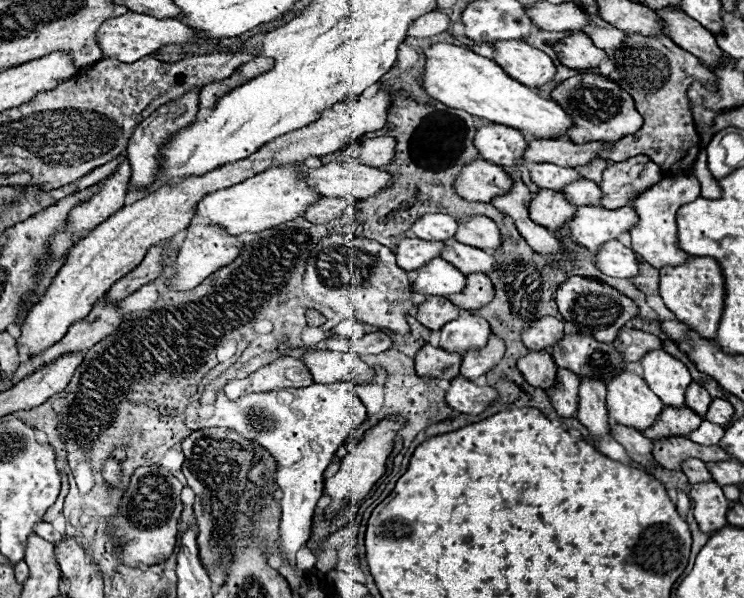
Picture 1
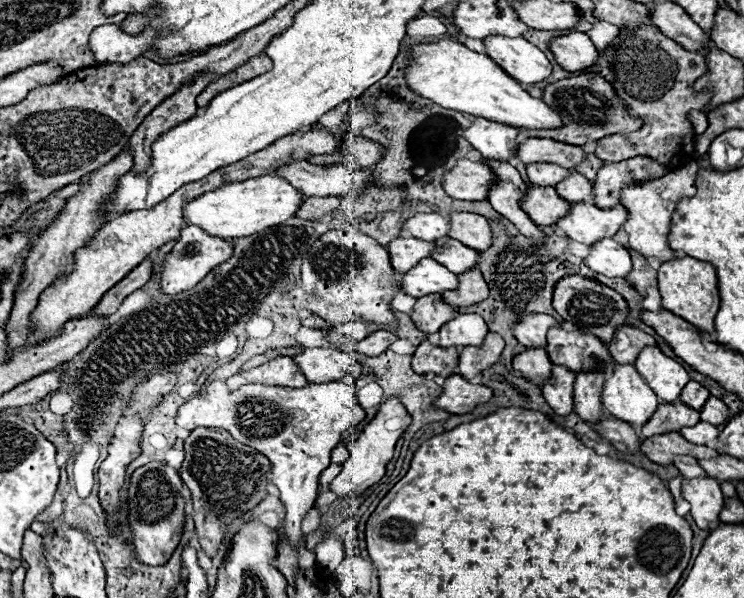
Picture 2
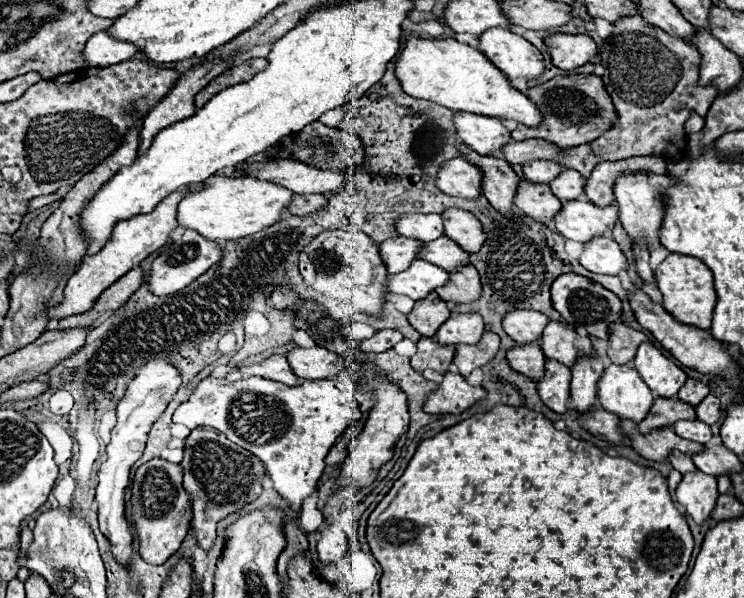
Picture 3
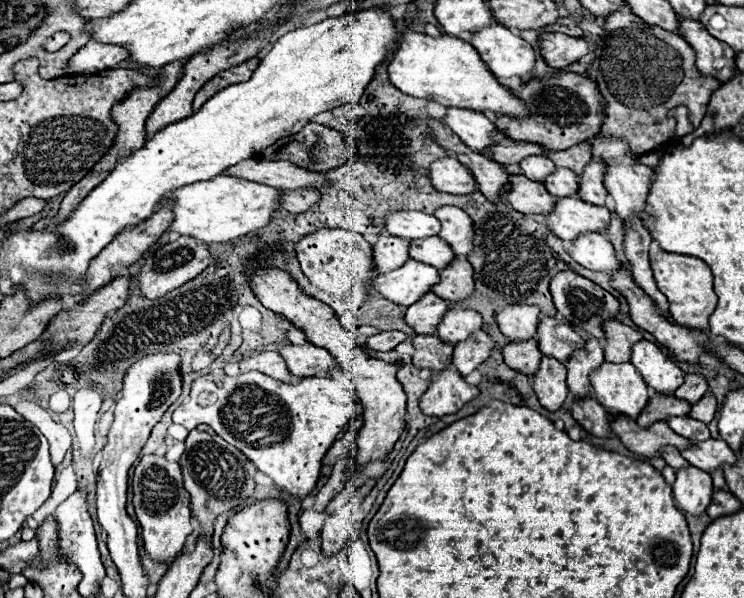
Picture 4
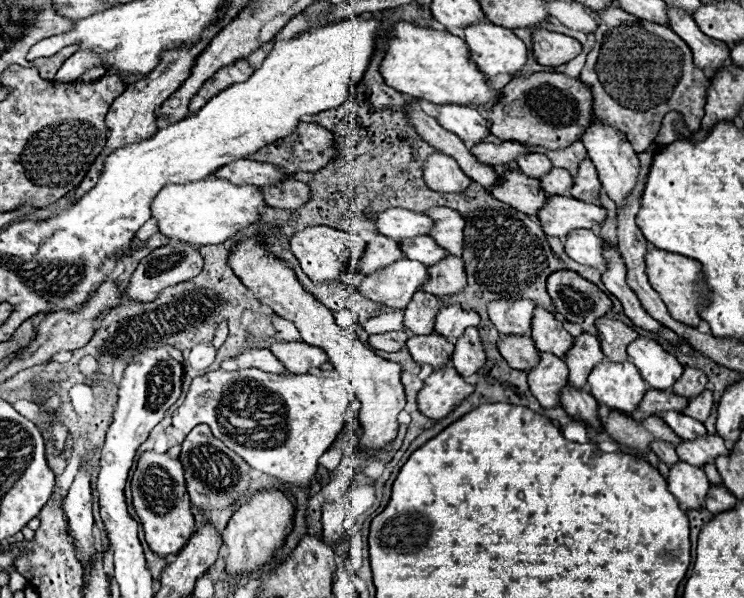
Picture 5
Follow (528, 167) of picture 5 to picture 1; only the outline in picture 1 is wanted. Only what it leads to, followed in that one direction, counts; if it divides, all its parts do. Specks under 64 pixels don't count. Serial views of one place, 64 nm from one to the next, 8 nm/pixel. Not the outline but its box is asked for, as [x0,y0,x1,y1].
[528,164,580,190]

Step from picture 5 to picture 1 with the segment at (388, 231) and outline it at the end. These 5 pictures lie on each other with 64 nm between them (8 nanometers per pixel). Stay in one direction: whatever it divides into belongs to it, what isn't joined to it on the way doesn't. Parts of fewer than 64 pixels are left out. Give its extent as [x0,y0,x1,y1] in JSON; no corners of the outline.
[412,214,458,240]

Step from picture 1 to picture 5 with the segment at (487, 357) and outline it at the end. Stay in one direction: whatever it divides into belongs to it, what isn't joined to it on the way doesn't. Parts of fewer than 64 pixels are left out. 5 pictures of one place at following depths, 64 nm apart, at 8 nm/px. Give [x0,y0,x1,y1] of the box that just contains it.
[452,328,486,376]

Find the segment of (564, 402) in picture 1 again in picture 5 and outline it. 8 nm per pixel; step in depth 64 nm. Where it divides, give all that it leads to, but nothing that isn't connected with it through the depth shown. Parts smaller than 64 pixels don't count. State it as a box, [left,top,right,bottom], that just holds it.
[528,354,568,408]

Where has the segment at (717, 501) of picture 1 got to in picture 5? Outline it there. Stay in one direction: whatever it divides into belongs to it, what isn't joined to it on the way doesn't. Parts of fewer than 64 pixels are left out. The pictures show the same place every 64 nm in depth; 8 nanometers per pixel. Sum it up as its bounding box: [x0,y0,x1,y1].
[668,462,710,510]

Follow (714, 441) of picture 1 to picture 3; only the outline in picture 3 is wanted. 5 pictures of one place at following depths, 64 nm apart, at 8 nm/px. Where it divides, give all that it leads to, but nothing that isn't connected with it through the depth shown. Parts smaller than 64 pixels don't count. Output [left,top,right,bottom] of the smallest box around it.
[674,420,712,444]

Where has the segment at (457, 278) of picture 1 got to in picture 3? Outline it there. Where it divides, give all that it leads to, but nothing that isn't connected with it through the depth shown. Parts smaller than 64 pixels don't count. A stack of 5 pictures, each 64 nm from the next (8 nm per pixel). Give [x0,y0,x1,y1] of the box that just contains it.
[386,260,450,300]

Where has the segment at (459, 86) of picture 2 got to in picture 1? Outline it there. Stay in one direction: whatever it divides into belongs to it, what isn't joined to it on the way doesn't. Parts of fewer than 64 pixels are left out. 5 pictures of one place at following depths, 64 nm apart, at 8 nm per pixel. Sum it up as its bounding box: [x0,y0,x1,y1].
[422,44,574,140]

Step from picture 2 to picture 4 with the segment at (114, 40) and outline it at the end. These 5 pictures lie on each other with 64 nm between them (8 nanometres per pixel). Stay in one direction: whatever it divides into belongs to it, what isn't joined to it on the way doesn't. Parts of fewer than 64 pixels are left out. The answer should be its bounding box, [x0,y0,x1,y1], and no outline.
[64,40,128,74]

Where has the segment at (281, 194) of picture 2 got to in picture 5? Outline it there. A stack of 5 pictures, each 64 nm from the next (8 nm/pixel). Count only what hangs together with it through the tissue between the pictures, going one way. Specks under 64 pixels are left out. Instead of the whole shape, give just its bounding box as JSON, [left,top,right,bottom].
[152,178,264,246]

